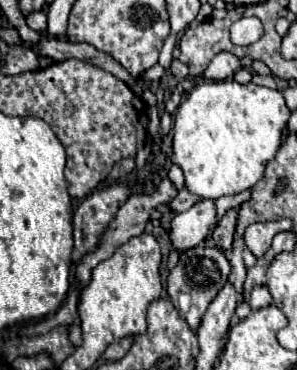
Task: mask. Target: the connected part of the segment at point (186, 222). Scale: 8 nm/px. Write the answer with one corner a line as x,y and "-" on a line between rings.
209,199
195,203
189,211
177,213
171,221
171,247
177,251
191,249
205,241
209,231
217,225
215,205

